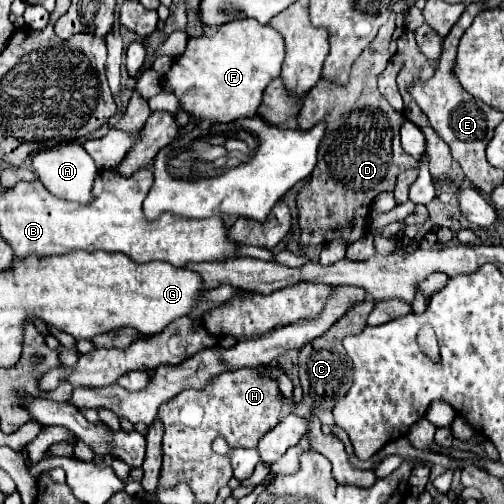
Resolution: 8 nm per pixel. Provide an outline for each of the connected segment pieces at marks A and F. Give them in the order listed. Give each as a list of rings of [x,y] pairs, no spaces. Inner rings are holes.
[[[66,144],[62,148],[54,148],[54,150],[44,150],[32,156],[32,166],[38,174],[38,180],[44,184],[44,188],[64,200],[74,200],[74,202],[92,202],[94,194],[94,180],[98,176],[98,168],[94,164],[94,160],[88,156],[88,152],[80,146],[80,144]]]
[[[232,20],[220,26],[214,34],[204,34],[198,38],[188,38],[186,50],[178,56],[166,74],[164,88],[170,88],[182,102],[182,108],[200,120],[216,120],[216,122],[232,122],[238,118],[256,116],[262,94],[266,86],[280,76],[284,62],[284,38],[272,26],[262,26],[256,20]]]

